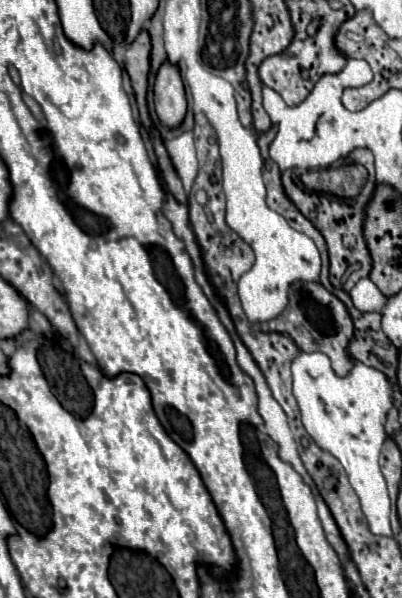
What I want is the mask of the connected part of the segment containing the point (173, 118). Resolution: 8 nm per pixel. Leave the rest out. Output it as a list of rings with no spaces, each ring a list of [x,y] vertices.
[[[170,62],[162,64],[162,68],[158,70],[154,84],[154,106],[160,122],[166,128],[178,128],[186,118],[188,102],[184,84],[178,68],[174,68]]]

